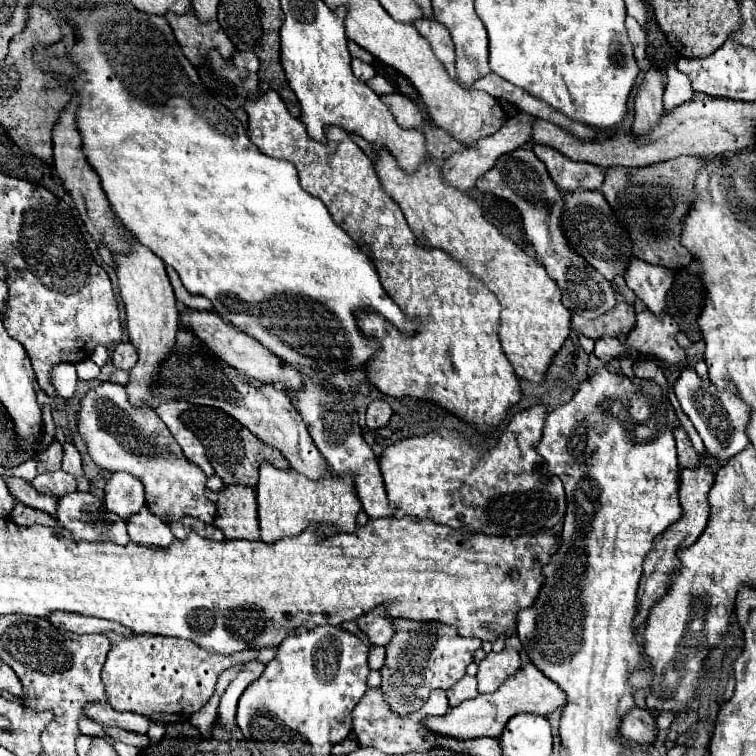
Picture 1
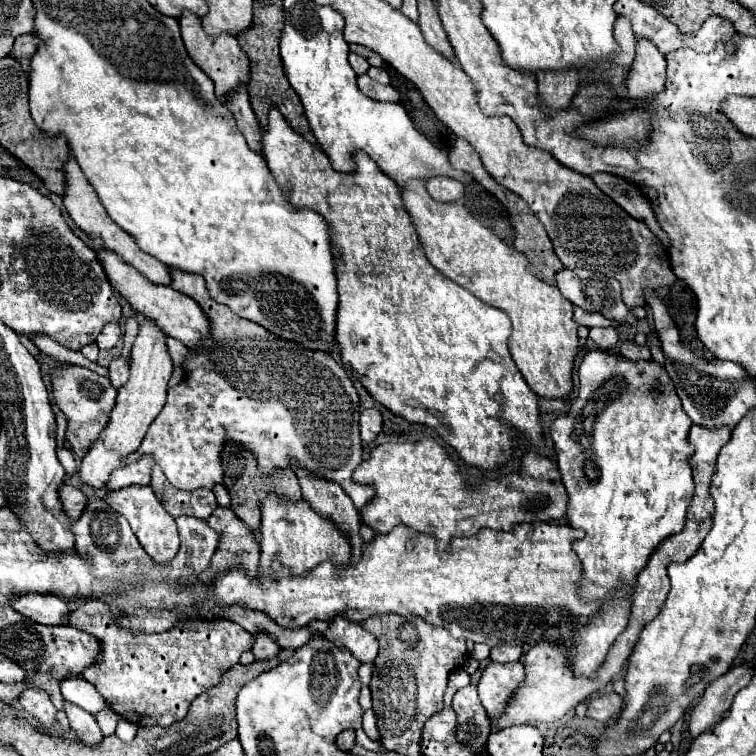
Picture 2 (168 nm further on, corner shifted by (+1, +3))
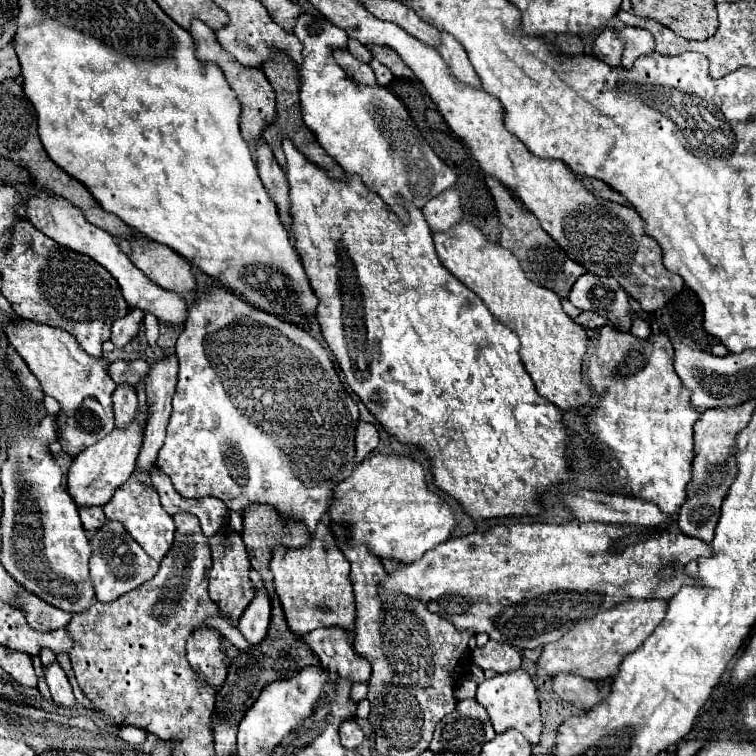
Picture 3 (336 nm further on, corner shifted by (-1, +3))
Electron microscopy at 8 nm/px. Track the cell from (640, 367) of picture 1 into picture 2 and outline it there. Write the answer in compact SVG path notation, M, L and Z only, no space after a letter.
M625 341L625 343L621 345L621 355L623 355L623 357L627 357L627 359L631 359L631 361L639 361L639 359L651 361L651 353L649 353L649 347L647 347L647 345L639 347L639 345L631 343L631 341Z

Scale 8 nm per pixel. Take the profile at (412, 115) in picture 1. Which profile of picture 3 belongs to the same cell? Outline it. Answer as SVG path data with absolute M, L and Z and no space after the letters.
M335 49L333 55L335 55L335 61L339 63L339 67L343 67L345 73L347 73L353 81L363 83L363 85L375 85L375 83L377 83L371 67L369 67L367 63L355 59L349 51L337 51L337 49Z

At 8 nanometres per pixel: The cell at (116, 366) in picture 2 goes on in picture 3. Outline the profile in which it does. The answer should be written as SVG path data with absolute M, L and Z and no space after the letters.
M119 385L113 393L113 405L115 405L115 427L127 427L137 413L137 393L127 387Z

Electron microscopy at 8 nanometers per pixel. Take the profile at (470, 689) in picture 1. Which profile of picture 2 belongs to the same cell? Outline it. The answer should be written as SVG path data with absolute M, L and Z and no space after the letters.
M469 683L453 695L453 709L459 721L459 739L463 739L463 743L469 743L475 751L481 751L491 733L491 727L487 713L479 701L475 683Z

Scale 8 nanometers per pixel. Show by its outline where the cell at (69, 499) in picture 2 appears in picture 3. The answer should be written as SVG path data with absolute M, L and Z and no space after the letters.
M79 507L79 515L81 515L81 521L83 521L83 527L87 531L99 531L99 527L103 527L107 523L107 517L103 513L101 507Z

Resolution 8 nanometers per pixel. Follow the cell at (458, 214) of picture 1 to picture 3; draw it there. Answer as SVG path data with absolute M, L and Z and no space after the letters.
M461 221L447 233L433 233L433 241L443 267L477 293L499 323L517 333L521 341L521 361L537 393L563 411L585 405L591 399L591 389L583 383L581 367L589 337L585 329L563 311L559 295L531 283L515 255L487 241L471 223Z

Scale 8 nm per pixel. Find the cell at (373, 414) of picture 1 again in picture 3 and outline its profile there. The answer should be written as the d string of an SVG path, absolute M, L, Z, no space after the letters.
M359 423L357 433L355 433L355 463L361 463L367 459L373 449L379 445L379 431L371 423Z

